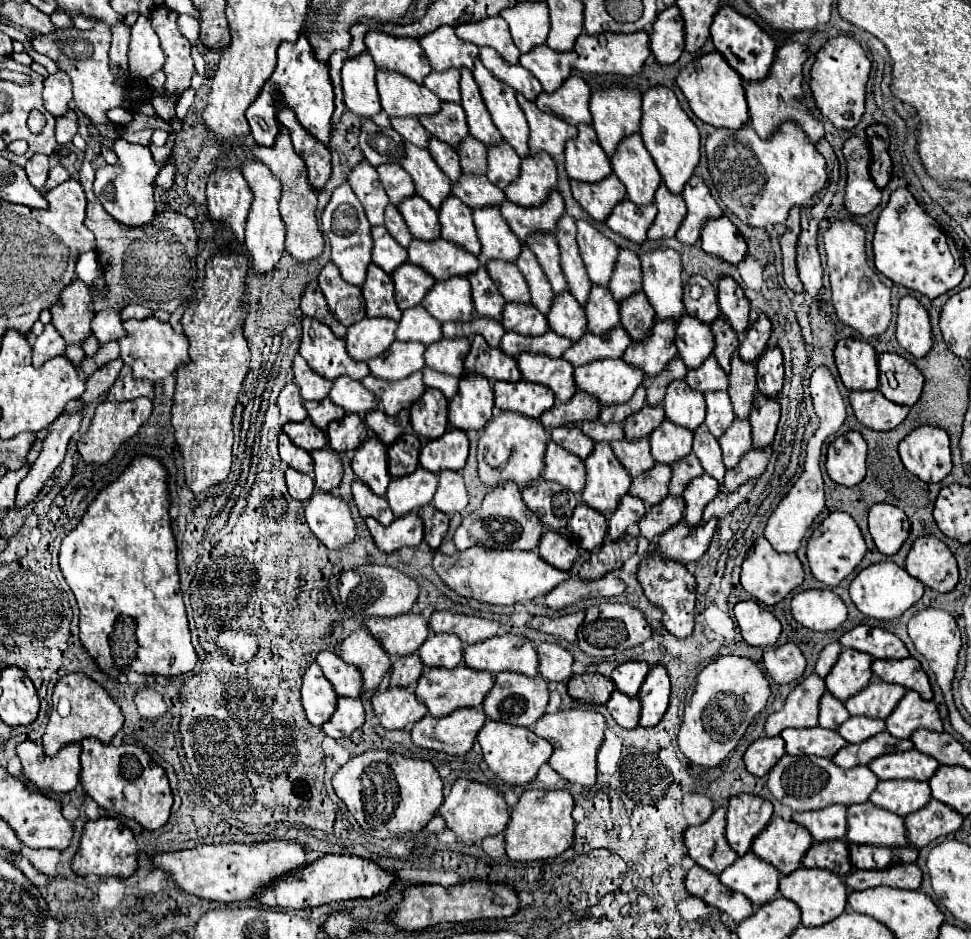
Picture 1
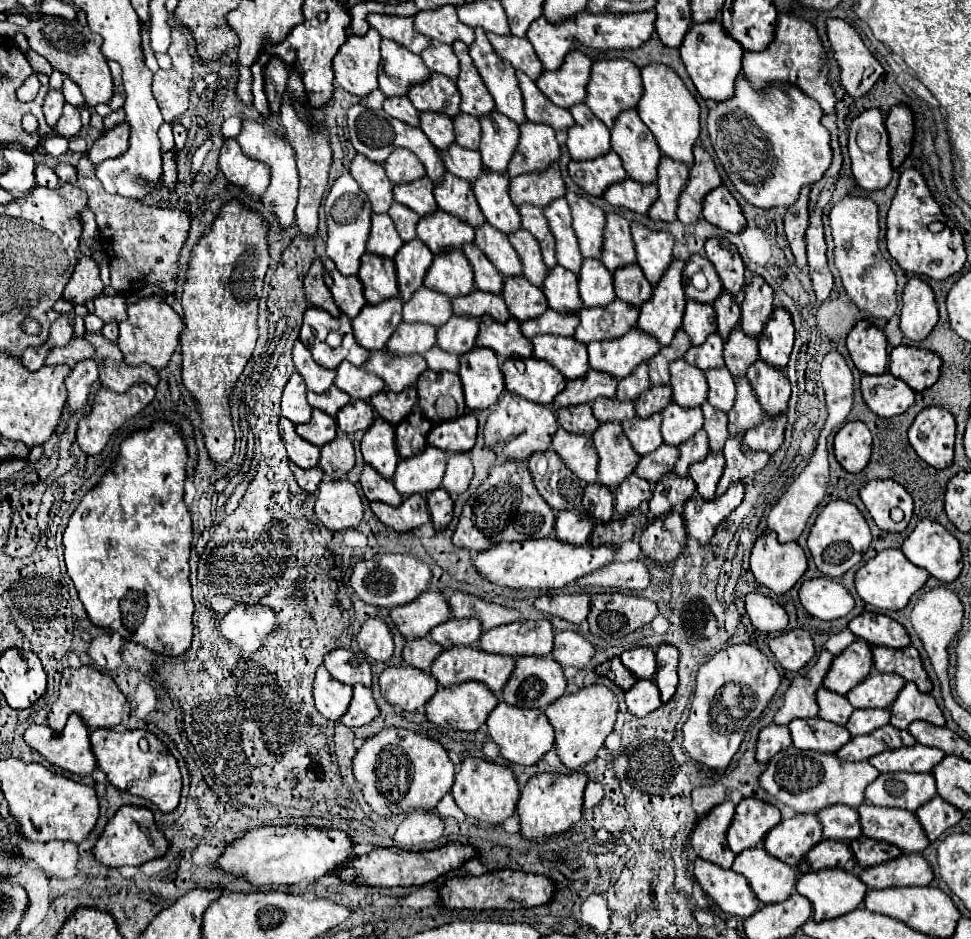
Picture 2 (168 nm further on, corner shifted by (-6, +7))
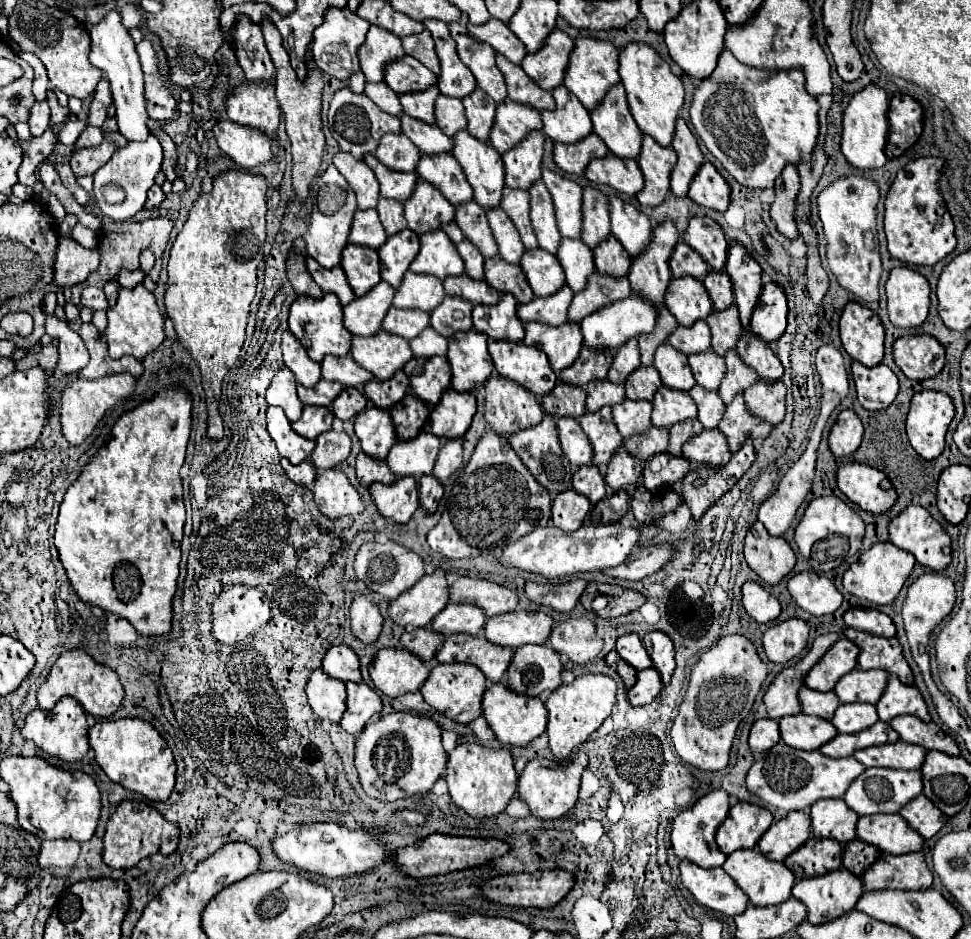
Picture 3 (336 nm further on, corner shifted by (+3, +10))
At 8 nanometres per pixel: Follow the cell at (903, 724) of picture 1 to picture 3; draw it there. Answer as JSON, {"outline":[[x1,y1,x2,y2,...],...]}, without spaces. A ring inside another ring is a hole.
{"outline":[[898,677,888,679,886,693,876,703,876,709,878,709,878,717,882,721,892,721,894,717,906,715,906,713,916,715,926,723,930,721,930,713,928,713,922,693,912,685,902,685,902,681]]}

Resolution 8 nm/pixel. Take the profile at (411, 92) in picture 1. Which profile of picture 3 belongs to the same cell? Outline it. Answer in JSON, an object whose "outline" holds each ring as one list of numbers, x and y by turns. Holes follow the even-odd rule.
{"outline":[[376,25,370,27,366,45,362,45,360,53,360,67,362,73,366,75,366,81,370,83,380,83,384,81,384,71,386,65,402,59,406,51,402,49,402,41,392,35,386,29,378,29]]}

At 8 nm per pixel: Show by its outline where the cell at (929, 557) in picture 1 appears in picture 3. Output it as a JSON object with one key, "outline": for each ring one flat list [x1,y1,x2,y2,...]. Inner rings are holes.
{"outline":[[910,505,904,513,900,513,890,523,890,541,900,547,902,551,908,551,916,557,916,561,932,571,942,571,952,561,952,549,950,549,950,537,944,531,944,527,922,507]]}

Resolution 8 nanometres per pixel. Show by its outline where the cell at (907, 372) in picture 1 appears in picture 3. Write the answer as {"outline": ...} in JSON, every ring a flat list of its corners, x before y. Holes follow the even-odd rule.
{"outline":[[912,335,896,339,892,347,894,363,908,379,936,377,944,367,944,349,930,335]]}

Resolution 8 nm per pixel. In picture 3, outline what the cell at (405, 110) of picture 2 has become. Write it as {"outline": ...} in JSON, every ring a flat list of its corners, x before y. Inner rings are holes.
{"outline":[[382,81,378,85,374,83,366,83,366,91,364,91,382,111,400,117,402,115,402,105,400,105,400,97]]}

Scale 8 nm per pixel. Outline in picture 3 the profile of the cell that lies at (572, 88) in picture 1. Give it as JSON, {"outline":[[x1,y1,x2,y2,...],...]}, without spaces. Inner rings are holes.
{"outline":[[554,29,542,51,526,55,522,69,526,75,544,91,552,93,556,87,564,85,564,73,574,51,574,41,560,29]]}

